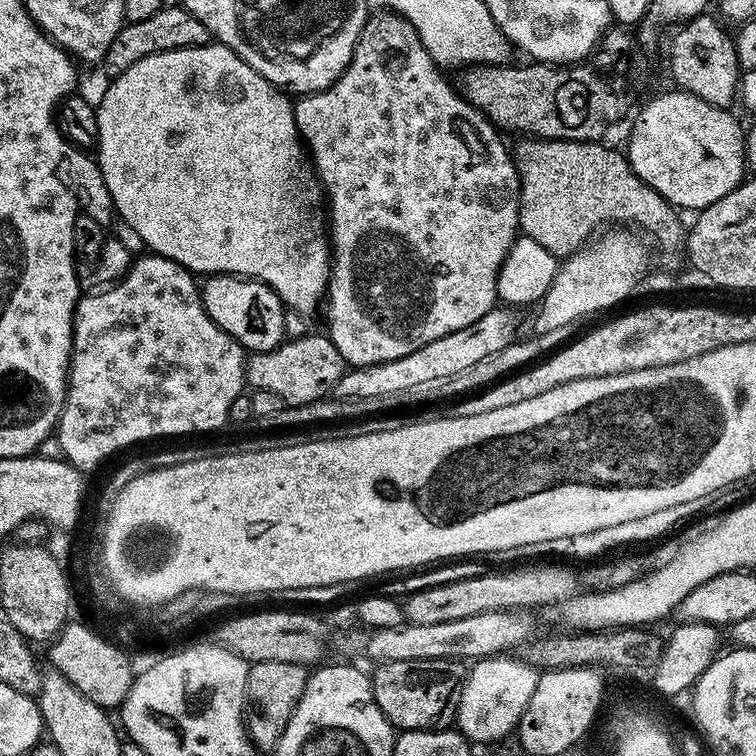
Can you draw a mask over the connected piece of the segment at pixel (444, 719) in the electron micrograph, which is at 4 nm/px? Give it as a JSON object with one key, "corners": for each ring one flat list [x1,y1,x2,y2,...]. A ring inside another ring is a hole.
{"corners":[[455,659,383,661,377,668,370,676,374,698,393,729,444,730,455,721,466,677,463,663]]}

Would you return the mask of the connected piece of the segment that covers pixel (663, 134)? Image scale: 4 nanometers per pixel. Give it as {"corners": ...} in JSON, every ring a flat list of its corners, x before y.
{"corners":[[683,89,671,91,654,97,643,106,632,126,626,155,636,176,662,194,671,207,699,212,743,183,747,169,746,132,729,109,716,107]]}

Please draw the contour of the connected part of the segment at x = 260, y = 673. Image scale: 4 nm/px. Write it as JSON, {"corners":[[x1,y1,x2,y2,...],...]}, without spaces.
{"corners":[[264,662,249,667,246,697,246,727,249,739,261,753,271,753,282,738,308,681,305,665,284,662]]}

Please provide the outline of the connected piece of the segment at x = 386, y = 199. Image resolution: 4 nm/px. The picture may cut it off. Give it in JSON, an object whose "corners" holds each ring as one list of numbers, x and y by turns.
{"corners":[[377,11,375,14,369,15,368,21,364,23,360,41,356,44,352,60,348,63,348,69,325,92,310,92,301,95,294,104,300,139,304,141,307,151,310,153,310,159,315,167,321,189,326,193,326,220,330,225,330,275,326,293,326,308,328,304,328,329,326,329,326,335,328,339,334,342,334,346,338,346,338,354,342,354,345,365,352,368,365,368,366,366,390,362,394,358,406,358,406,354,414,354,414,350,422,350,422,346,426,346,426,342,434,342,434,338,446,338,446,334,454,334,454,330,462,330,462,326,470,326,474,322,478,322,478,318,482,318,482,314,489,312,498,300,496,279,510,246,516,241,520,226,520,171,516,168,516,161,510,148,507,148,500,141,499,134,501,135,501,133,498,131,497,125,493,124,479,108,468,103,457,89,455,92,448,85,448,80,443,75,447,76,427,53,425,46,422,44,422,39,420,39,414,26,406,17,394,11]]}

